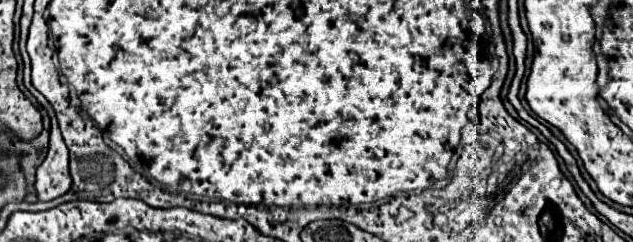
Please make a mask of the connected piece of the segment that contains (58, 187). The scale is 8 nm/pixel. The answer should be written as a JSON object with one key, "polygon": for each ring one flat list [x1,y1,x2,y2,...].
{"polygon":[[54,120,50,130,50,146,44,162,36,170,34,192,38,200,54,200,68,192,70,188,70,172,68,172,68,148,60,136,58,124]]}

